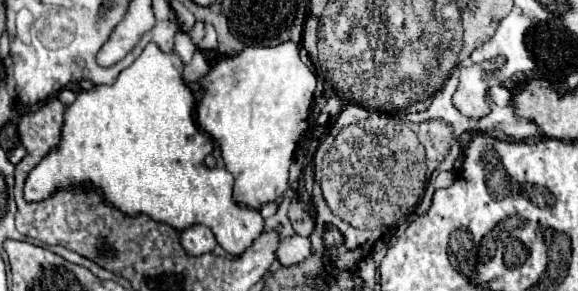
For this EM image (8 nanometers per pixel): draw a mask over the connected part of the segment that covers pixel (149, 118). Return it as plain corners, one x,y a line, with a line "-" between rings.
150,42
150,44
142,50
142,54
140,54
126,70
122,70
122,72
118,74
118,78
116,78
114,84
110,84
110,86
106,86
106,84
96,84
96,86
92,86
90,90
78,92
76,100
74,100
70,106
66,106
66,112
64,112
64,126
62,126
62,132
60,132
60,142
58,142
56,146
52,146
50,152
40,160
40,164
28,174
26,186
24,186
24,198
26,198
28,202
42,202
42,200
50,198
56,190
76,190
76,188
86,188
86,184
92,184
94,192
102,198
104,204
108,204
108,206
120,210
120,212
126,214
126,216
140,216
140,214
146,214
146,216
150,216
152,220
162,222
162,224
168,224
168,226
172,226
172,228
176,228
176,230
186,230
186,228
190,228
190,226
194,226
194,224
204,224
204,226
208,226
208,228
212,230
216,242
218,242
228,254
240,256
240,254
262,234
264,218
260,216
258,210
242,208
242,206
238,206
238,204
234,202
234,198
232,198
232,184
234,184
234,178
232,178
232,174
230,174
226,168
212,168
212,170
210,170
210,168
204,166
204,158
214,150
214,144
212,144
212,138
210,138
206,132
202,132
202,130
198,128
198,124
196,124
196,116
194,116
196,100
194,100
194,94
192,94
192,90
188,88
188,84
186,84
182,72
184,72
184,62
182,62
182,58
180,58
174,50
172,50
172,52
164,52
164,50
158,48
156,42

